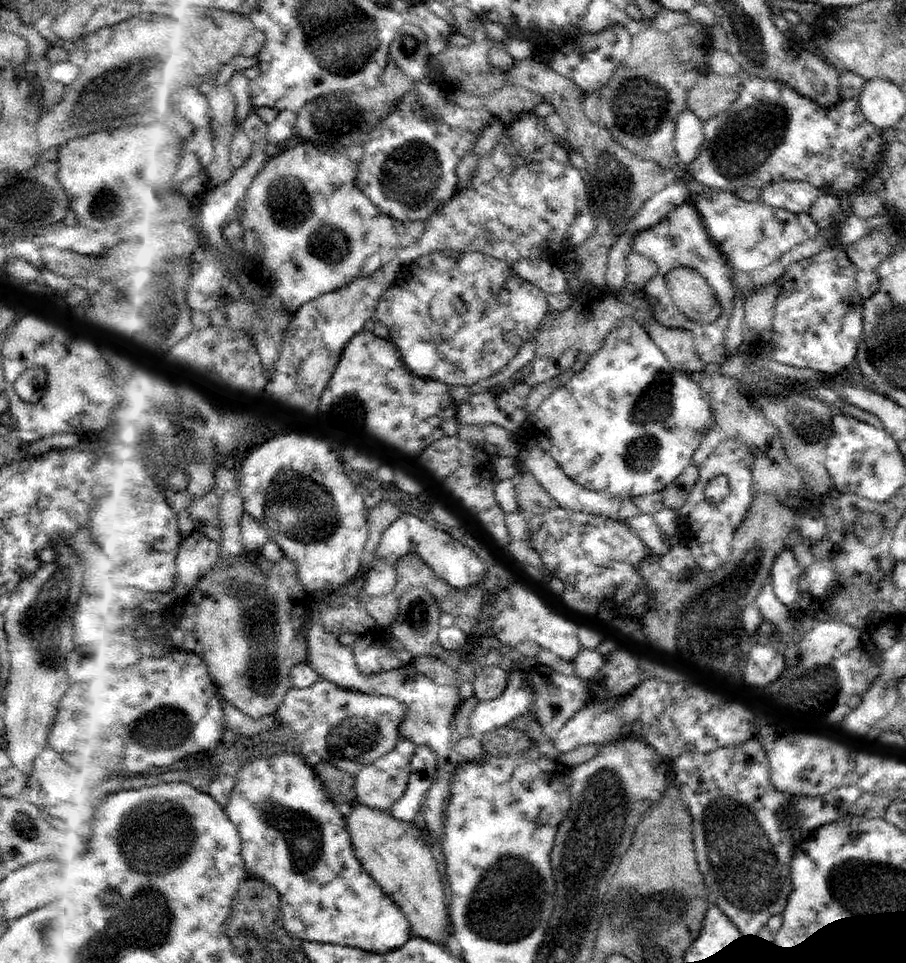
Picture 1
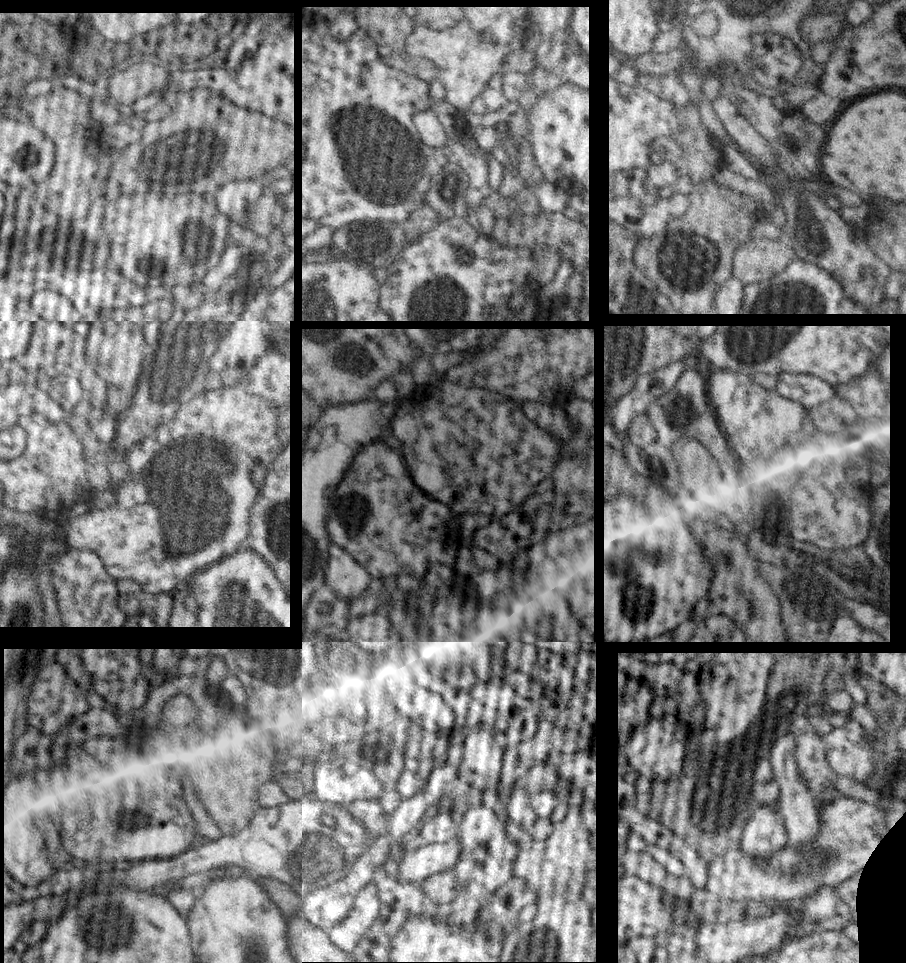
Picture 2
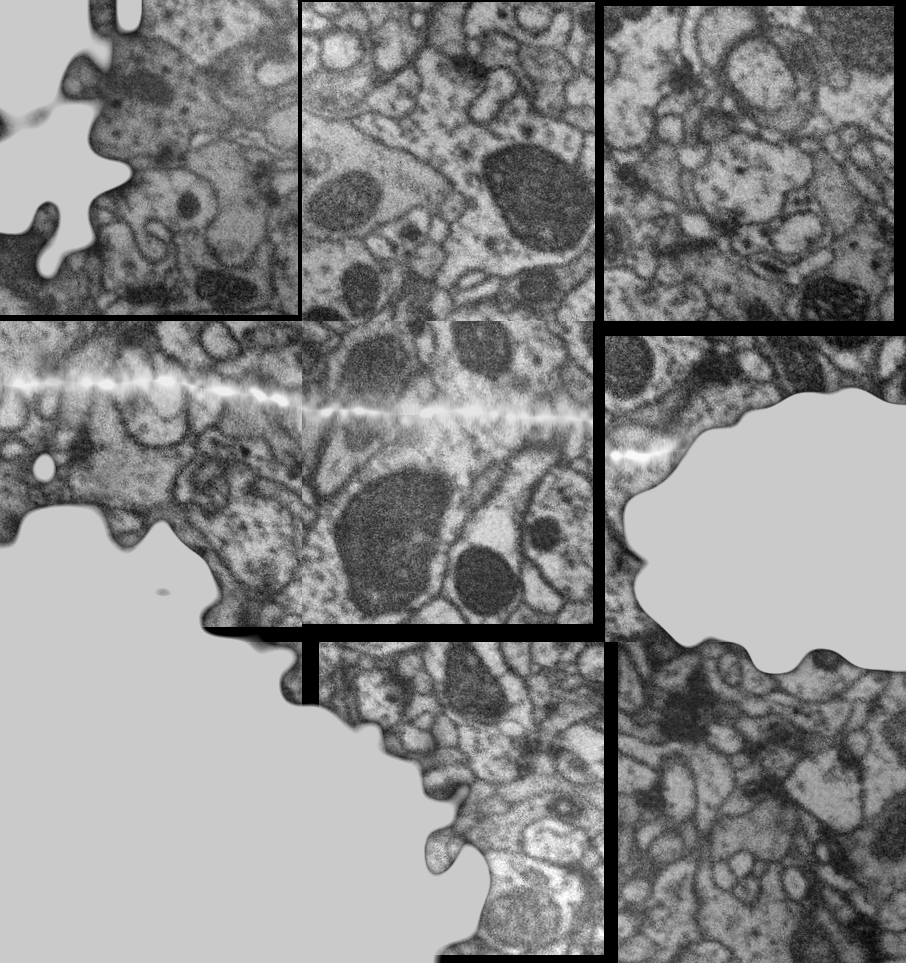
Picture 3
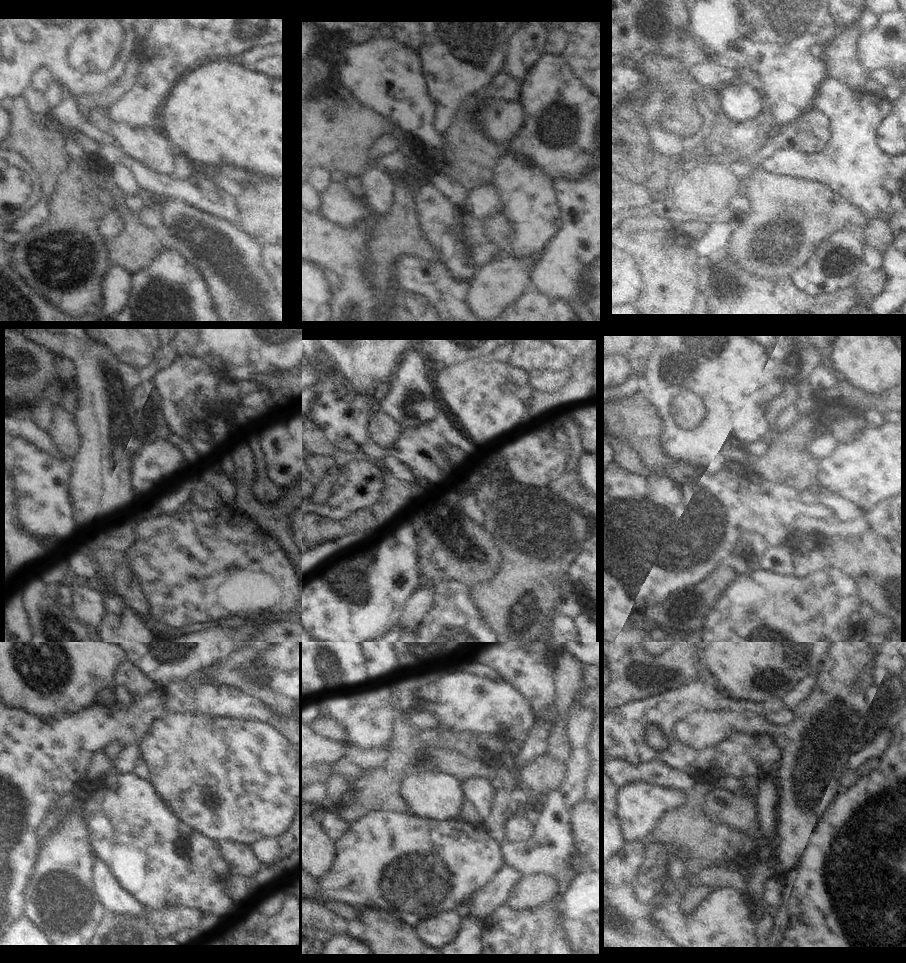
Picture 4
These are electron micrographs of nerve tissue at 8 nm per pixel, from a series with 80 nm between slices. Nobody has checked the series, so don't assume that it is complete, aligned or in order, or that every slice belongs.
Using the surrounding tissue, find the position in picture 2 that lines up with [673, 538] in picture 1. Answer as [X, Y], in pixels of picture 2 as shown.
[696, 691]

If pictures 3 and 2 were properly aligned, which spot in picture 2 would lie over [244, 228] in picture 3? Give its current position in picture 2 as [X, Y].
[80, 183]

